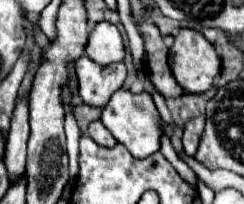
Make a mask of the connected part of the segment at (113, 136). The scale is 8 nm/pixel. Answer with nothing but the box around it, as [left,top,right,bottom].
[87,89,163,159]

